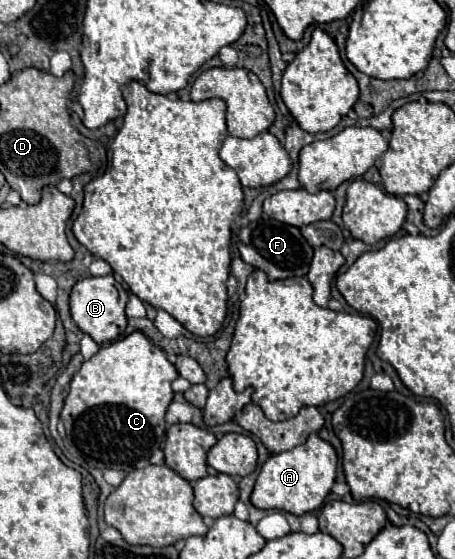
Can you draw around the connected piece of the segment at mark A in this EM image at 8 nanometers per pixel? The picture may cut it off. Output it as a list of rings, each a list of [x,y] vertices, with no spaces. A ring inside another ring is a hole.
[[[313,433],[303,445],[297,445],[285,453],[271,455],[263,463],[251,493],[251,503],[257,509],[281,509],[293,515],[315,511],[317,507],[321,507],[323,499],[331,491],[335,481],[335,471],[337,471],[335,449],[327,441],[319,439],[317,433]]]

